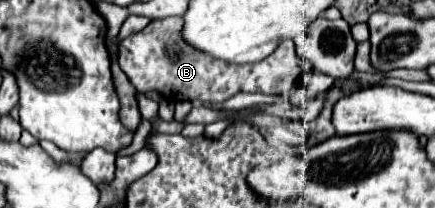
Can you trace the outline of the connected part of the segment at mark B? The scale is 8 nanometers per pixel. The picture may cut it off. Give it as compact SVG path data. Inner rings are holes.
M182 18L152 20L142 32L128 36L118 44L118 62L122 72L130 78L138 92L156 90L164 100L200 100L200 102L224 102L238 92L262 92L278 94L280 82L298 68L298 52L292 40L284 40L268 58L254 64L228 64L216 60L206 52L192 48L182 40Z

